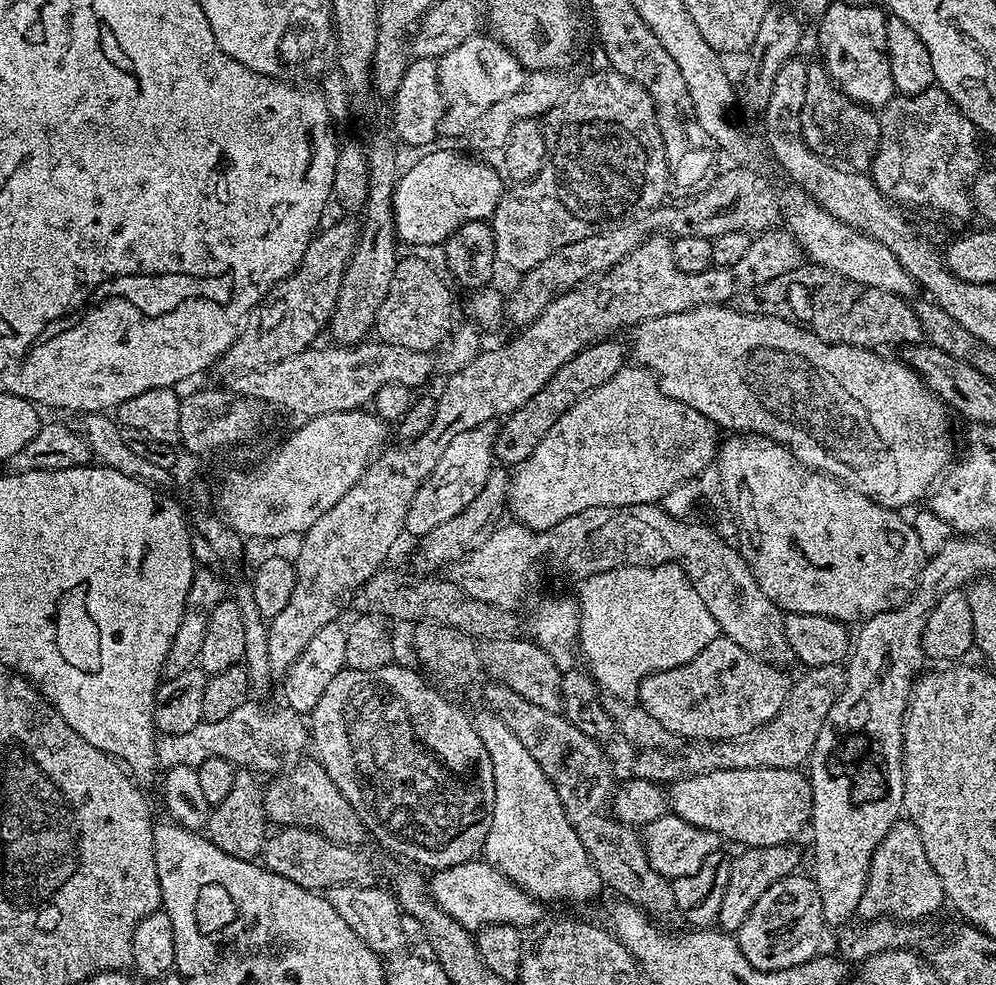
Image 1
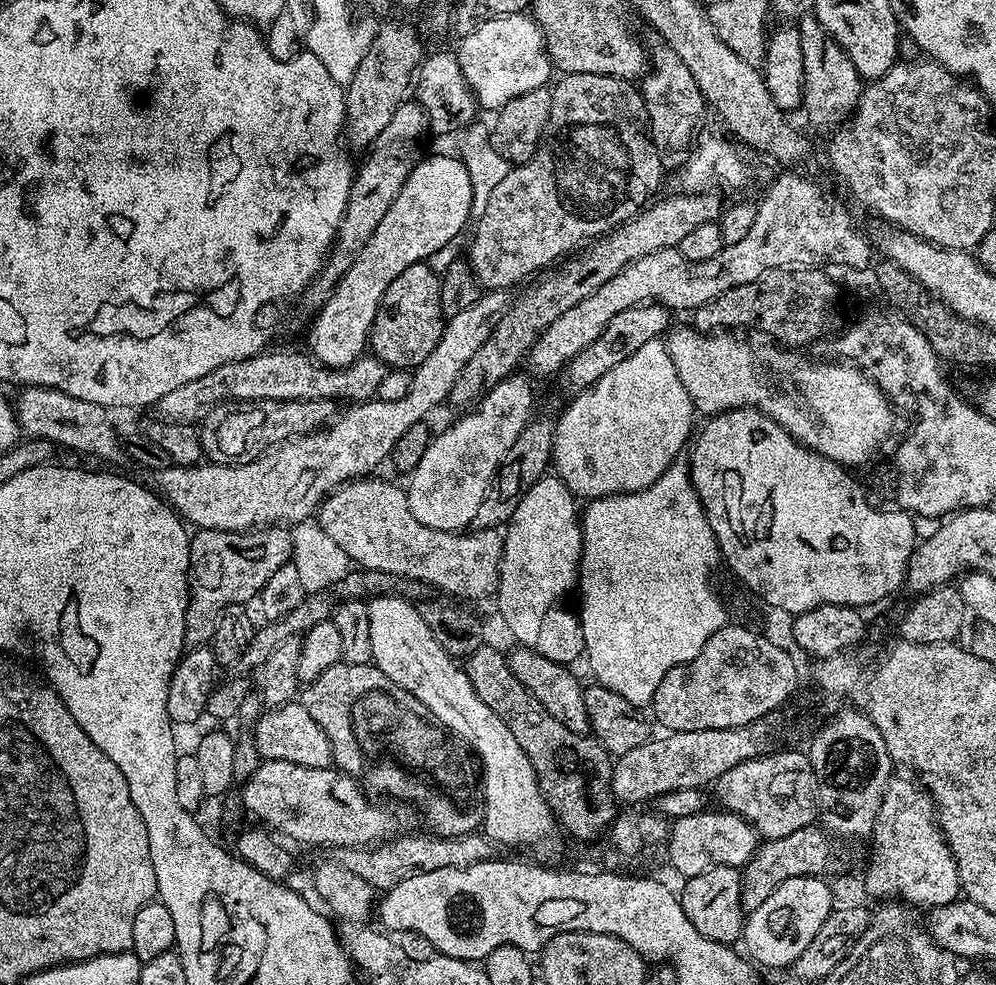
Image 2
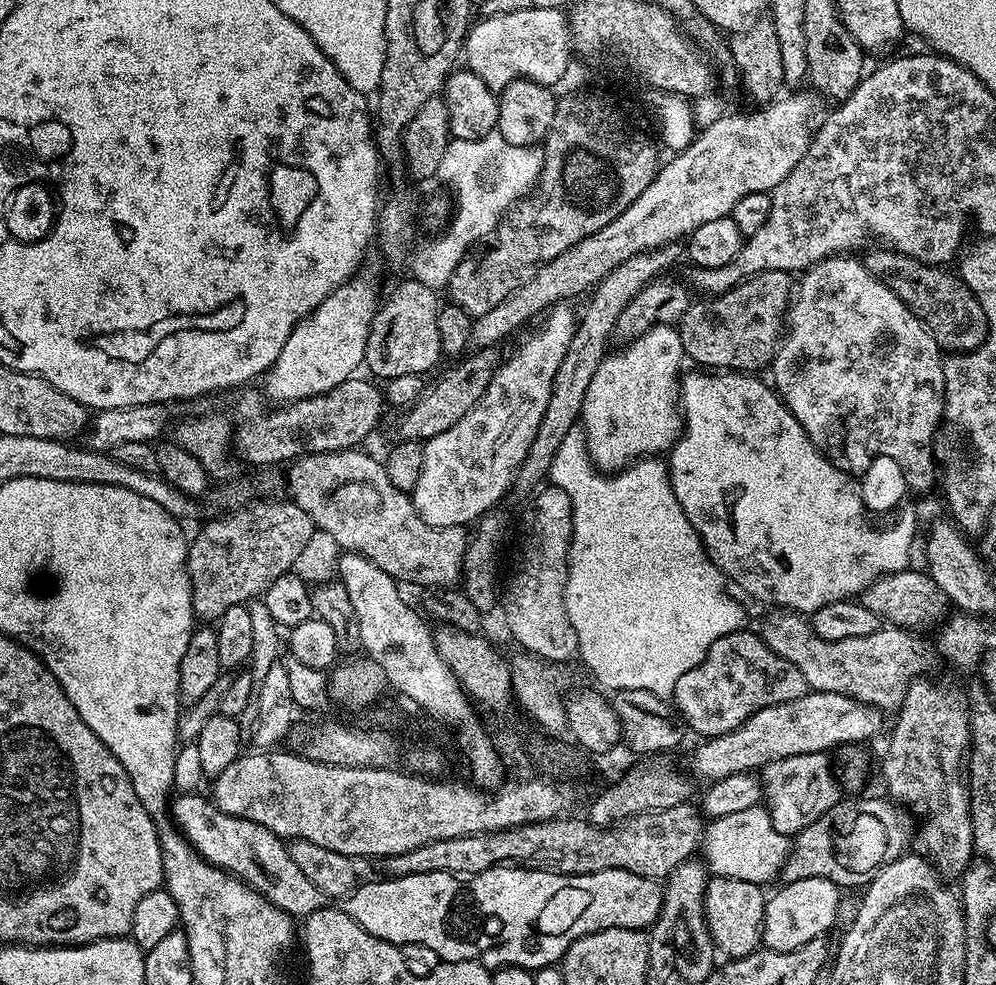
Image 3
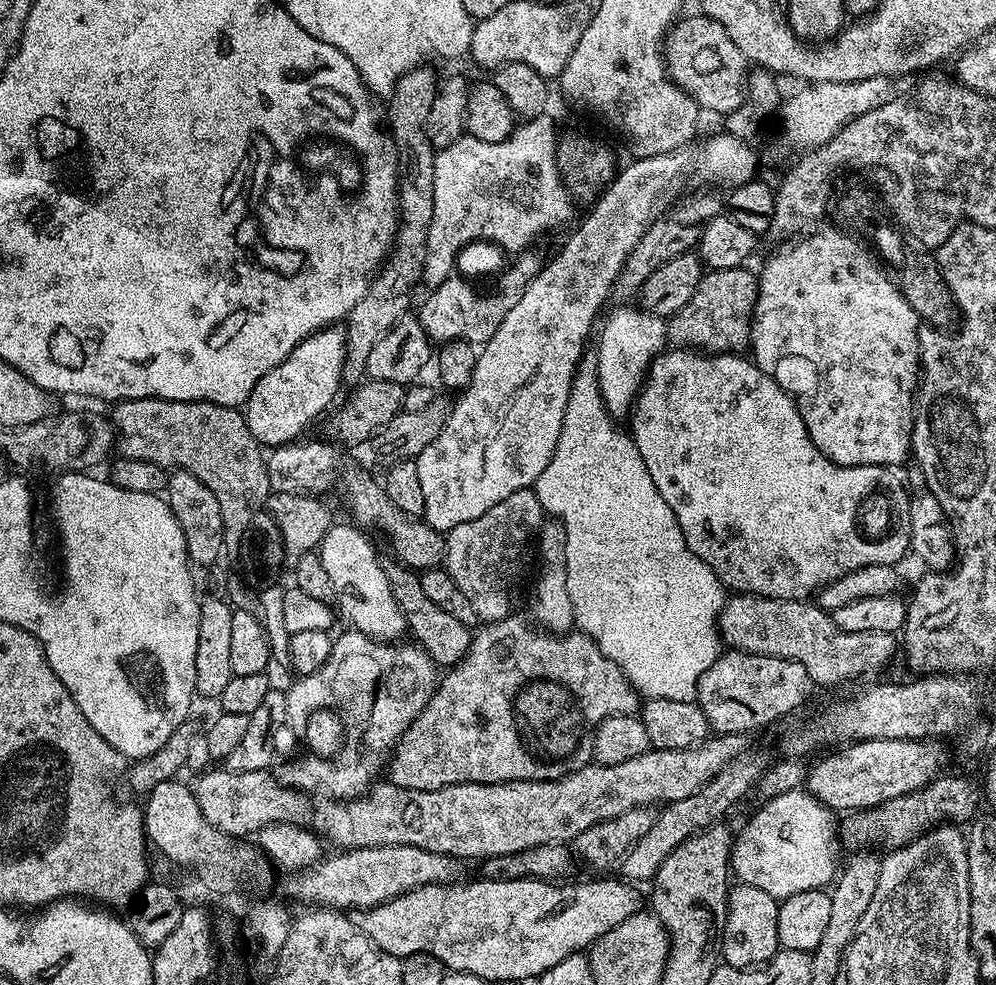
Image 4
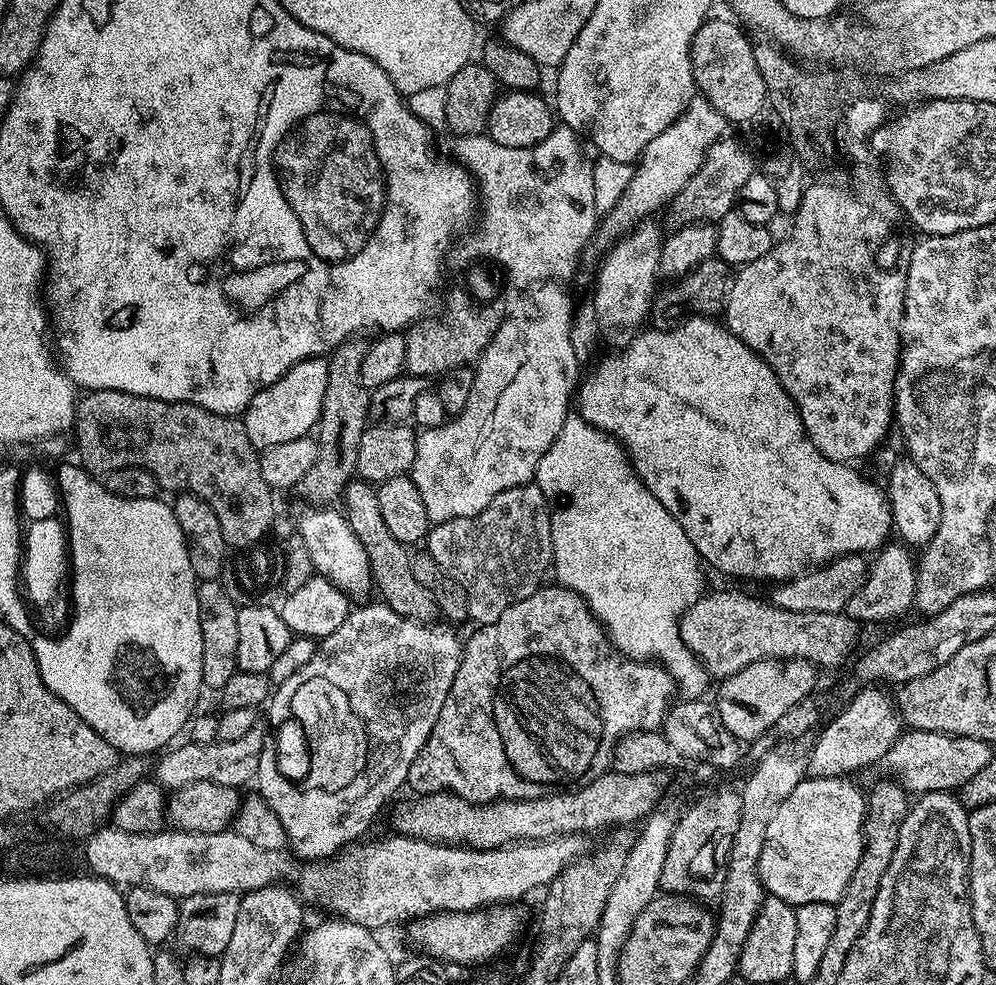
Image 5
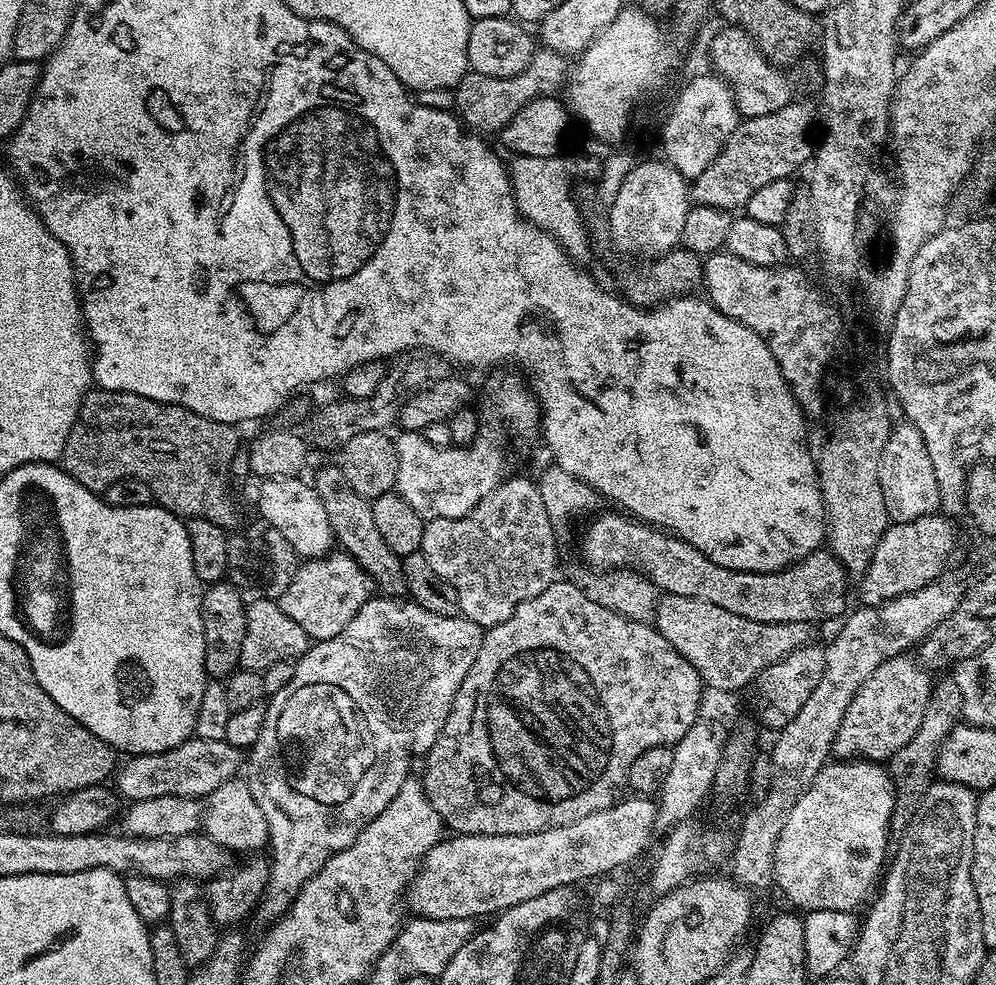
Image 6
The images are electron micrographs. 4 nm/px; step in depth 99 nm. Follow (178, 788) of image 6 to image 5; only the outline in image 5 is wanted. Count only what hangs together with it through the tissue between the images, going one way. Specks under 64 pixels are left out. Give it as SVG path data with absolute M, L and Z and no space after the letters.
M257 722L250 731L242 734L242 738L234 738L234 742L227 744L228 756L216 756L217 745L212 744L184 744L181 748L173 747L165 751L159 757L161 760L157 759L154 764L156 783L165 790L175 790L183 784L194 782L218 782L227 788L240 790L243 789L243 784L251 785L255 781L260 755L266 747L263 723Z

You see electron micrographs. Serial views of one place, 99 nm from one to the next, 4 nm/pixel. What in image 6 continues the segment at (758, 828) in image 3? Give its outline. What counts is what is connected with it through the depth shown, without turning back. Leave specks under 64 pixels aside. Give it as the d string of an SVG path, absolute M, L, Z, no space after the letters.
M853 758L824 765L814 782L788 812L782 834L778 834L778 846L774 850L774 884L777 889L780 887L781 894L793 904L789 904L793 909L804 908L805 913L814 910L856 912L859 904L873 895L885 871L886 857L890 852L888 836L893 800L892 779L879 763Z

